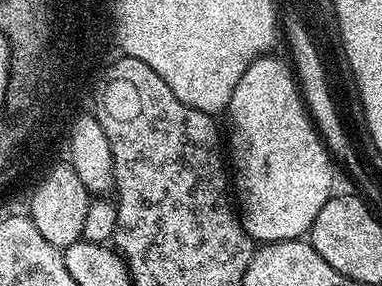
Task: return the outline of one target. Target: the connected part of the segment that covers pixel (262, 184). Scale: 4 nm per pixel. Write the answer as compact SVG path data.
M271 53L264 54L247 67L241 81L237 81L237 89L233 89L233 97L226 109L226 114L231 115L229 163L233 168L234 190L235 187L239 190L237 207L243 227L259 245L303 239L310 232L317 213L321 213L328 199L332 198L331 186L335 183L335 175L331 172L333 160L307 114L295 76L284 60L282 63L273 56Z

